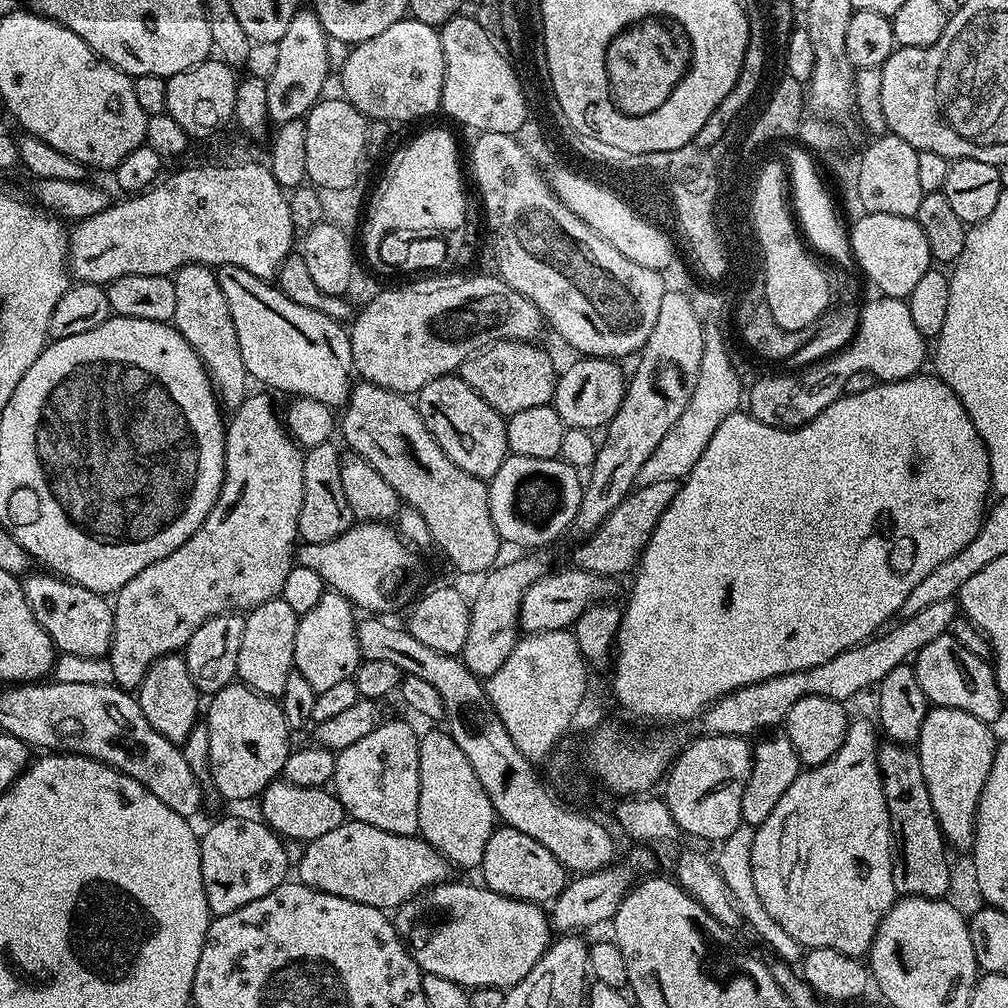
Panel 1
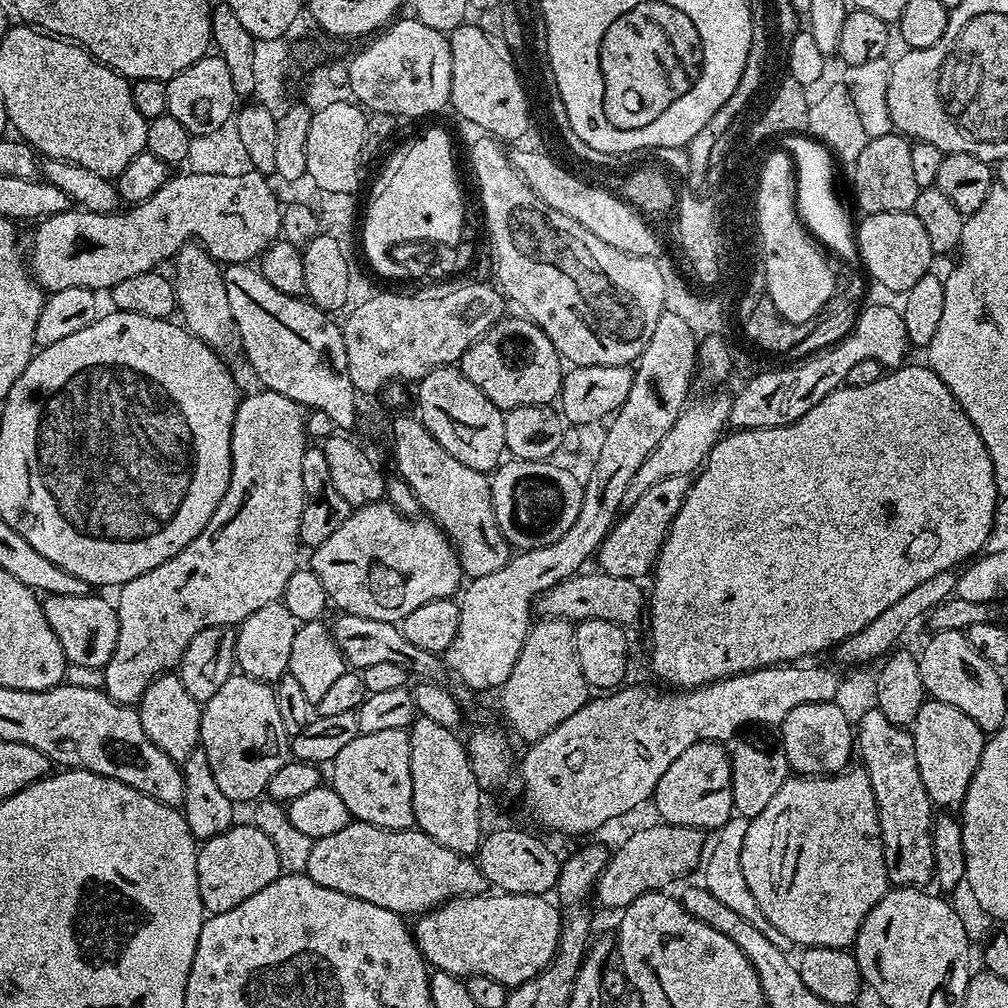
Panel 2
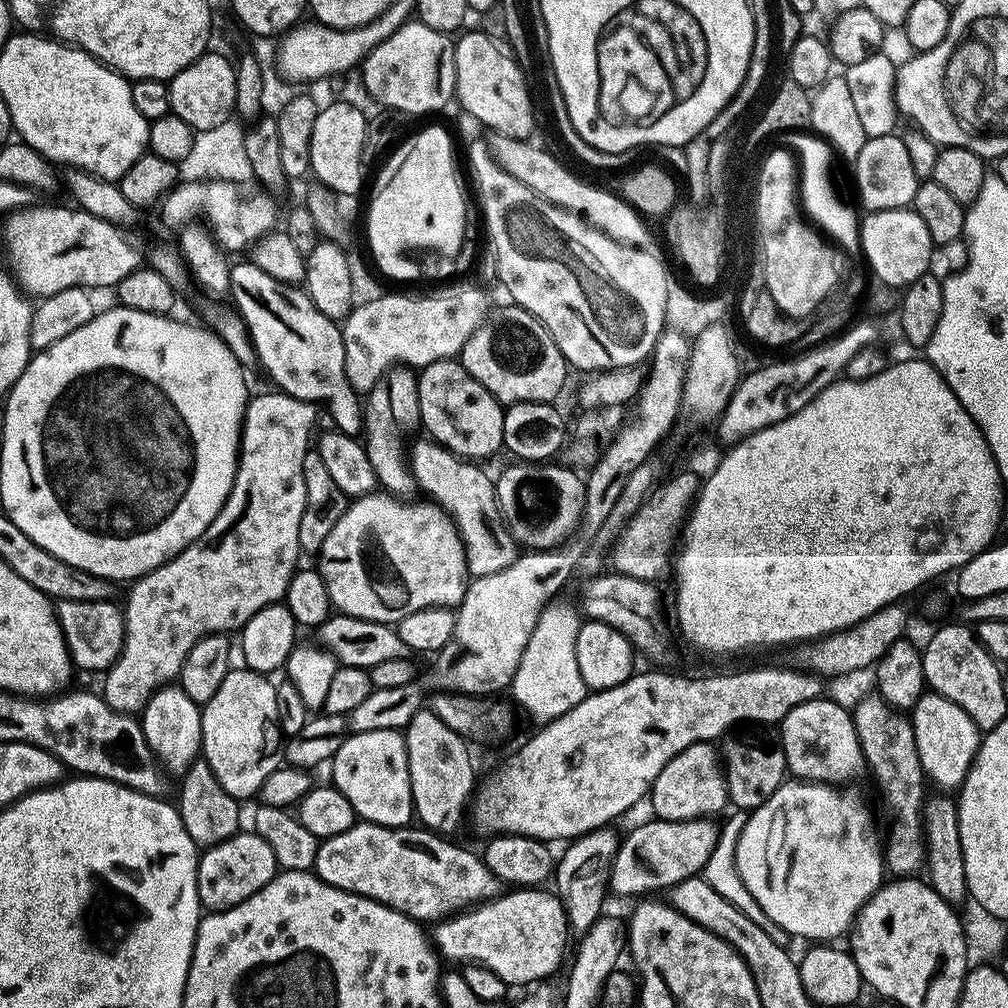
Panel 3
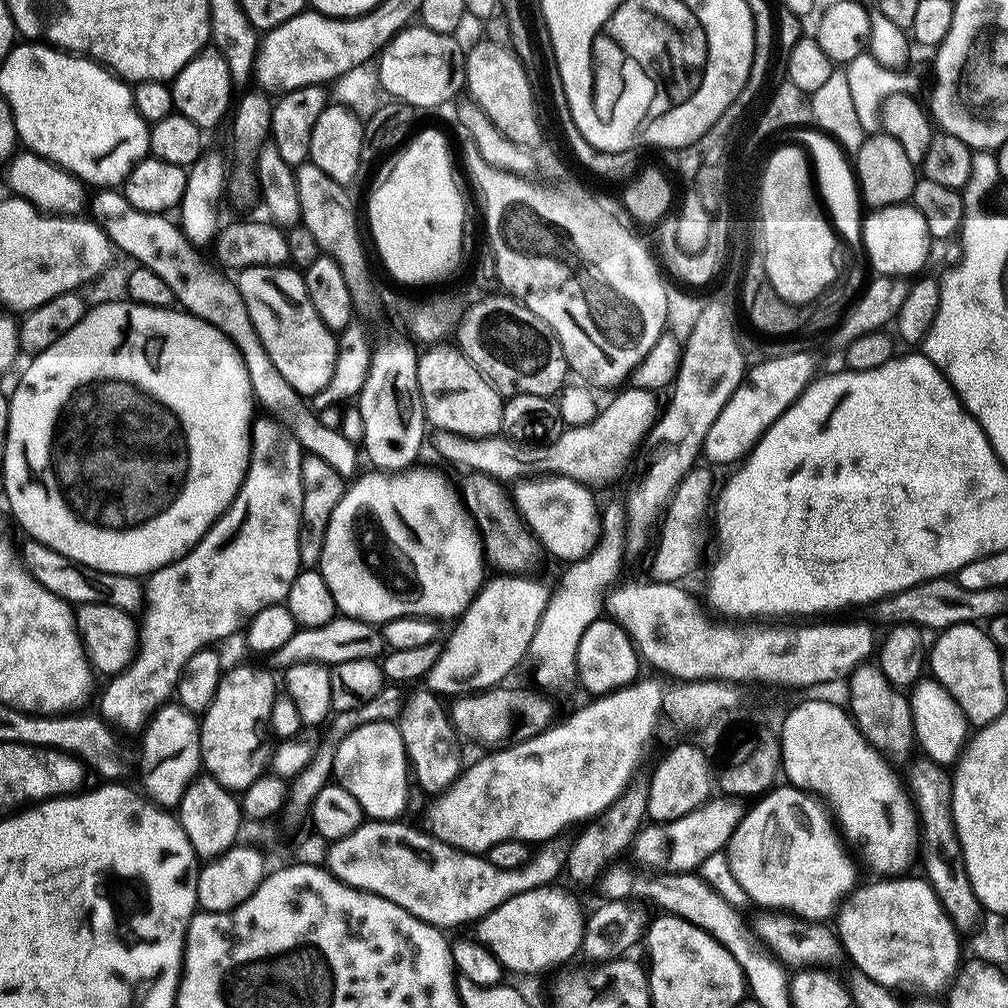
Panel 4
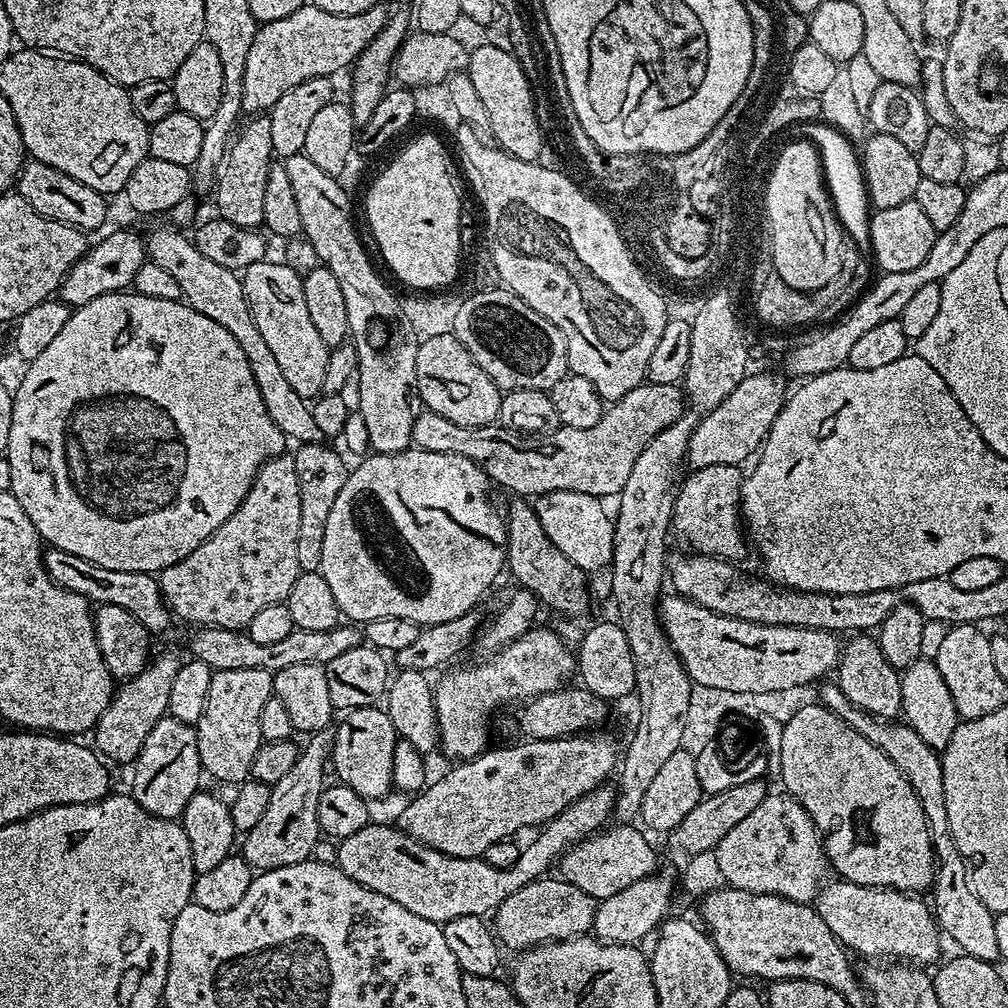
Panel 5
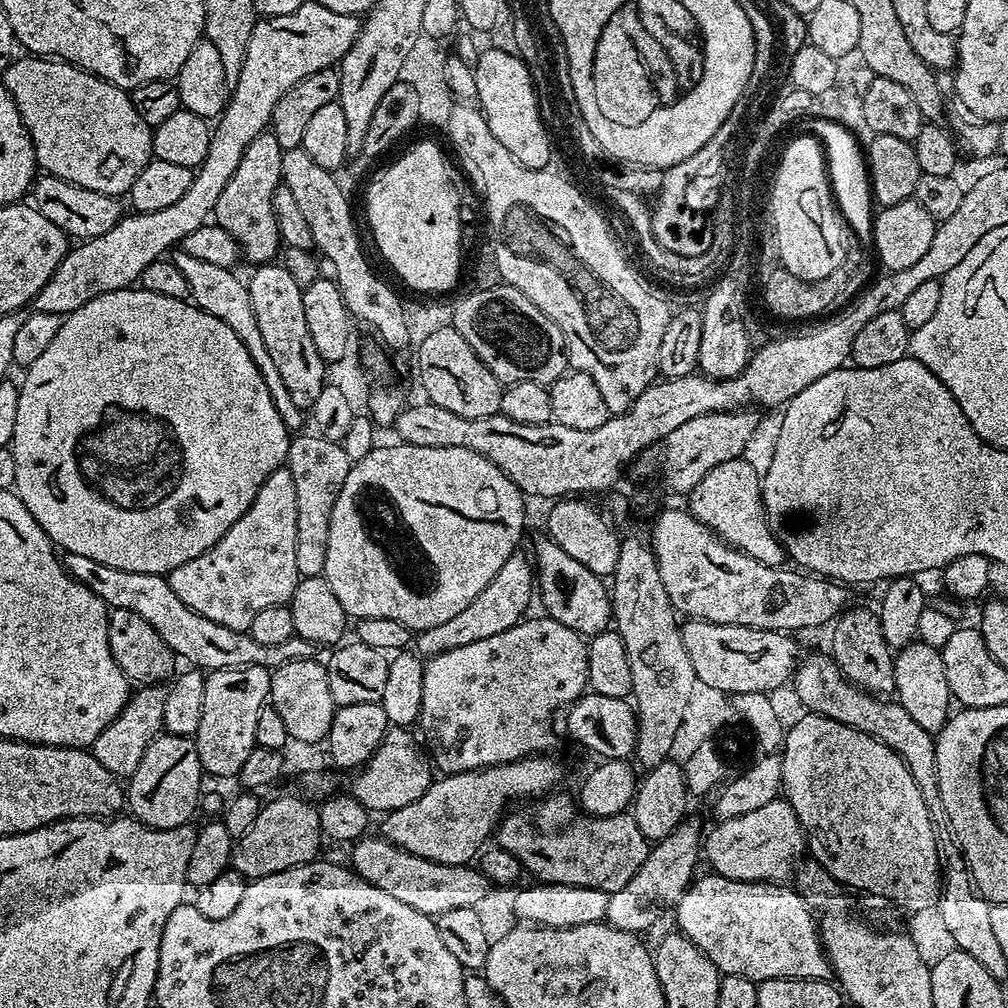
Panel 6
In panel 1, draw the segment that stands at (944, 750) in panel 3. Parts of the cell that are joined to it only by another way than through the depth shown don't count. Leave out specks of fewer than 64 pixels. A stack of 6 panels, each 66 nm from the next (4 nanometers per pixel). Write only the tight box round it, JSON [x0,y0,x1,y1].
[918,707,998,849]

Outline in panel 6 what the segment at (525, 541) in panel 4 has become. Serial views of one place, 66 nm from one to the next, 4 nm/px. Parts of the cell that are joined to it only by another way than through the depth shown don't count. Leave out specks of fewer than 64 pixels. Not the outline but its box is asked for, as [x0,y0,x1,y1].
[534,534,613,638]

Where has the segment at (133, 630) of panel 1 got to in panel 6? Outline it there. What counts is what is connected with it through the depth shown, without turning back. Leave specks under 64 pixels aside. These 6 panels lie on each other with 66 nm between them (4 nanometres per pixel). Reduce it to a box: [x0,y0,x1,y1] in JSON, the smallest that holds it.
[90,466,301,778]

